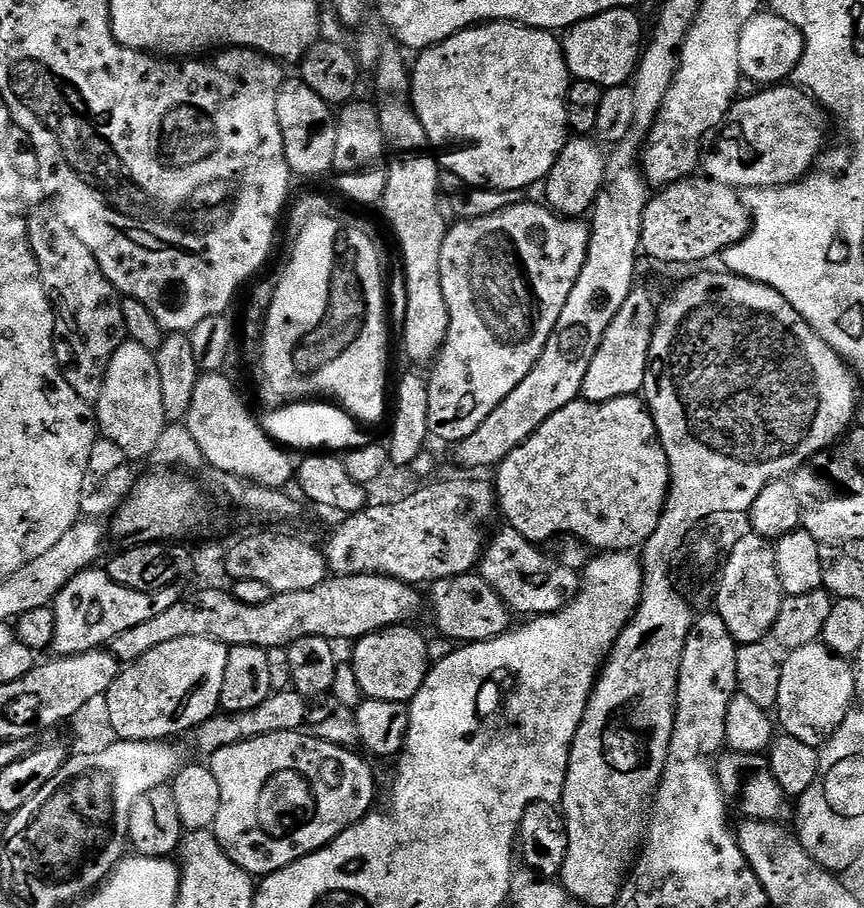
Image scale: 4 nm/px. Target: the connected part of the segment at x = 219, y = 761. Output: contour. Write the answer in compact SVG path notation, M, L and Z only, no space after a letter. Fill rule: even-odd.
M303 731L266 734L234 746L222 746L210 757L210 767L220 795L214 831L224 853L252 877L263 878L324 848L350 825L357 824L373 811L376 776L363 755L348 755L352 754Z

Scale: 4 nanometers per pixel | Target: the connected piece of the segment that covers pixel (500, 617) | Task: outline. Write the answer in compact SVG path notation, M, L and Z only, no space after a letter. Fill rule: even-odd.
M475 571L449 580L438 580L431 585L430 592L432 592L432 620L436 623L435 631L461 645L493 640L513 627L512 609L496 593L494 586L490 586L490 582L483 580Z

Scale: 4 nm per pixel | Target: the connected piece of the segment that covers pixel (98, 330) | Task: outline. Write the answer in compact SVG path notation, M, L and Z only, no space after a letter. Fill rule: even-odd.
M50 206L33 208L27 213L28 221L28 243L32 246L32 253L36 259L36 265L40 271L40 281L44 284L44 289L48 295L49 302L52 303L52 312L56 315L56 358L60 361L61 369L70 382L70 387L74 389L74 394L82 398L86 403L95 405L102 394L102 386L106 382L106 370L110 366L110 358L126 342L128 331L126 322L122 318L122 299L114 285L108 281L106 274L102 274L102 266L86 250L86 245L58 218L58 214Z

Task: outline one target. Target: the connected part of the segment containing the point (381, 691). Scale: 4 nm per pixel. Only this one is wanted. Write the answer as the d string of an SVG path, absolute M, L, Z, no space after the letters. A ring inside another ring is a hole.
M412 626L385 628L383 632L375 632L355 641L353 648L356 649L352 652L352 672L356 675L357 686L364 691L363 695L369 700L385 700L386 702L398 702L399 704L411 702L418 694L422 682L428 676L430 663L425 641L425 637L420 637L412 629Z

